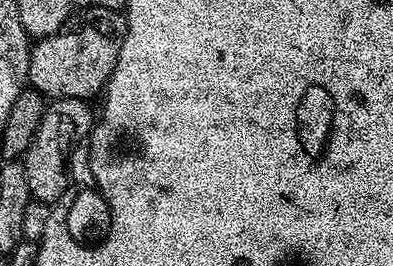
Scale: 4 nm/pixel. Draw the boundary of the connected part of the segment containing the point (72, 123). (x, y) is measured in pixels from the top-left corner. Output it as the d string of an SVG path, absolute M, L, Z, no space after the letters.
M55 98L45 107L42 119L32 133L30 146L24 153L30 197L35 202L54 204L68 189L66 183L66 154L62 151L62 130L94 129L96 114L90 111L91 103L81 98Z

